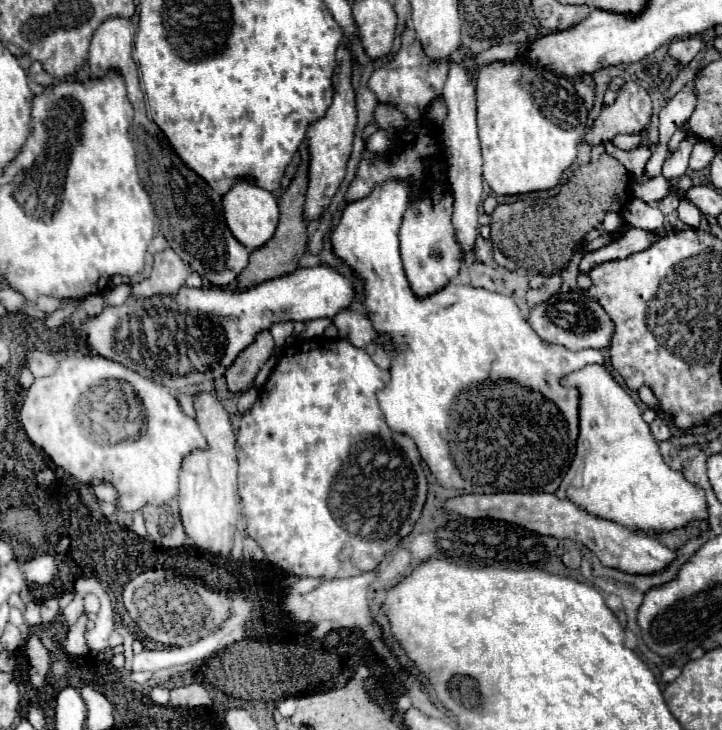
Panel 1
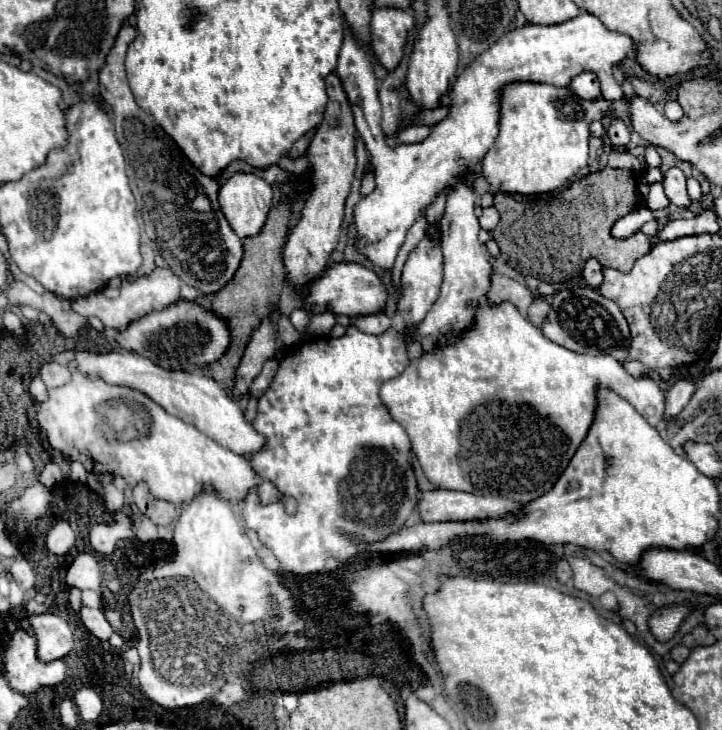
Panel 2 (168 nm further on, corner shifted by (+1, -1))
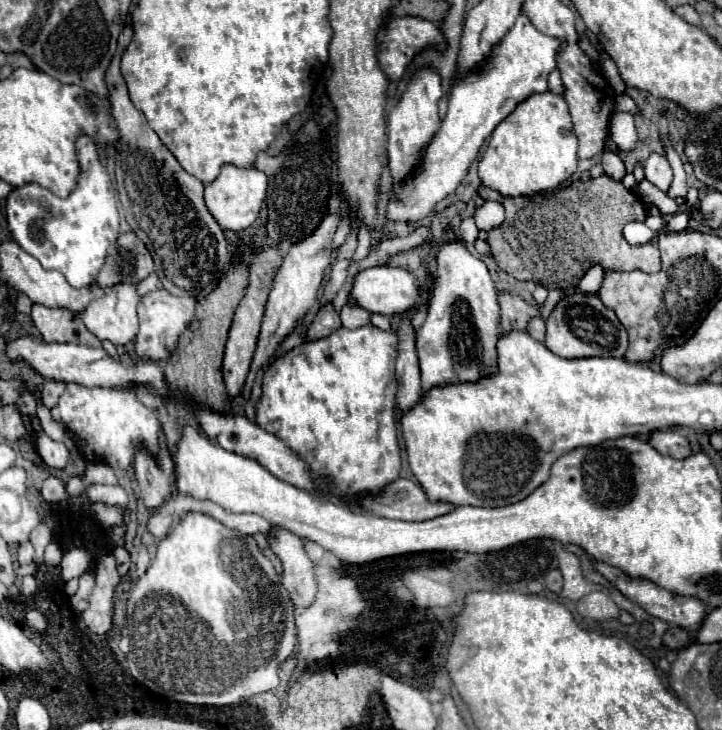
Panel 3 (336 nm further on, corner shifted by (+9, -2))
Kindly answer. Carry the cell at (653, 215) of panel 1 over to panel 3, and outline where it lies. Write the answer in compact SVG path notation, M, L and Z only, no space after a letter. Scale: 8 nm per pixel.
M629 222L627 226L625 226L625 230L623 230L623 236L625 236L625 240L629 242L629 244L645 244L645 242L651 242L653 240L653 236L655 236L655 232L653 230L649 230L643 222Z

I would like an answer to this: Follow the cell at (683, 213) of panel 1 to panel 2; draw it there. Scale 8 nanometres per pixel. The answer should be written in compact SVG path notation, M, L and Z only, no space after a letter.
M671 167L663 173L663 187L665 187L665 195L669 197L669 201L673 205L679 205L679 207L689 207L691 201L689 201L689 195L687 195L687 189L685 189L685 175L679 167Z

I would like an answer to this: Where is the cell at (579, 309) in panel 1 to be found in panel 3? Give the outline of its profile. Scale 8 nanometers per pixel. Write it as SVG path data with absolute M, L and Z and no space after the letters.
M567 294L563 296L547 318L545 346L561 358L587 358L587 356L613 356L623 358L627 352L627 332L613 310L605 308L597 294Z

